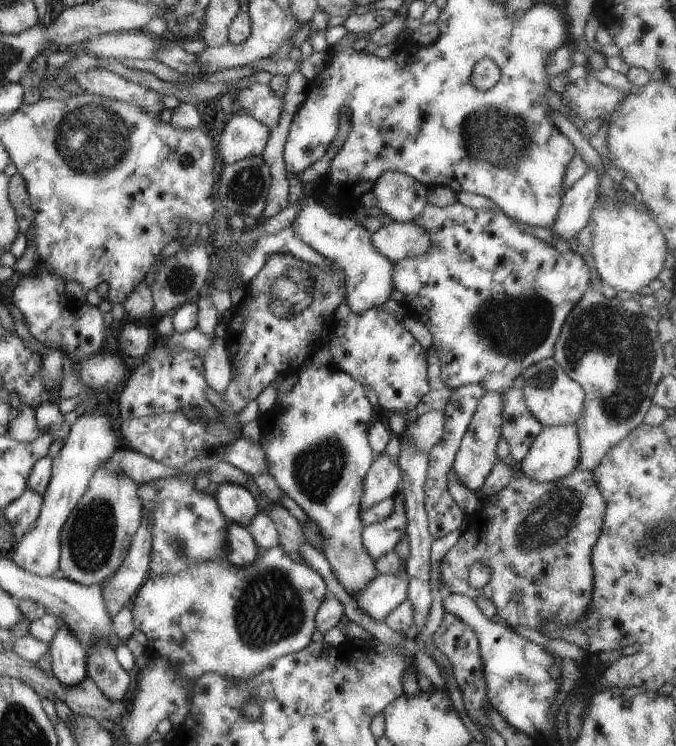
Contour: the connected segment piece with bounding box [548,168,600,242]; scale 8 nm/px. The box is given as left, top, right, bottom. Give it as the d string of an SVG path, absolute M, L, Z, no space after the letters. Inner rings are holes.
M588 169L588 172L569 188L562 197L562 204L556 220L548 227L558 238L569 240L589 224L589 218L600 196L600 172Z

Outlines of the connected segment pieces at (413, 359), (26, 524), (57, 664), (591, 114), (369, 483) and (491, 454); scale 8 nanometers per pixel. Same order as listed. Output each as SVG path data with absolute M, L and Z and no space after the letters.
M346 300L340 302L333 314L337 324L334 326L334 336L328 341L328 352L332 355L333 366L343 370L355 378L366 390L374 390L378 396L378 404L386 412L405 413L416 408L421 398L435 386L428 381L426 375L428 361L427 349L422 346L404 323L393 312L388 312L382 307L372 307L361 313L355 313Z
M29 487L24 494L11 502L3 511L8 522L11 522L15 539L19 543L23 536L35 525L43 505L43 497Z
M59 620L59 629L49 644L53 673L67 687L87 677L87 650L79 638Z
M571 66L566 72L566 88L561 93L564 96L564 100L570 105L570 110L575 115L579 115L586 121L593 118L599 118L602 115L612 114L615 106L619 103L620 99L623 99L626 95L629 95L633 89L628 93L623 93L621 90L613 89L607 84L601 83L583 66Z
M381 453L368 469L364 477L364 490L360 501L360 511L368 510L381 500L393 497L400 488L403 474L394 460Z
M486 391L480 398L472 416L470 424L461 440L460 448L452 463L453 473L461 485L470 490L477 491L482 488L484 481L498 462L497 444L503 438L502 432L502 413L503 413L503 394L499 392Z

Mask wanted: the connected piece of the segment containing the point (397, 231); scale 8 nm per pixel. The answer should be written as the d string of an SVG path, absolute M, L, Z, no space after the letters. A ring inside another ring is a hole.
M391 221L371 234L376 250L398 262L406 257L422 257L431 248L431 236L414 221Z

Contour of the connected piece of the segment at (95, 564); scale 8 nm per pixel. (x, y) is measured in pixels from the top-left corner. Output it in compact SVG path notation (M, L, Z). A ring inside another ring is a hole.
M103 461L94 471L89 480L86 492L80 498L80 502L72 509L68 520L61 530L61 559L59 569L64 574L64 579L84 586L101 585L108 576L113 575L124 562L128 554L133 534L136 534L141 523L143 506L137 497L139 484L131 479L130 475L112 473Z

